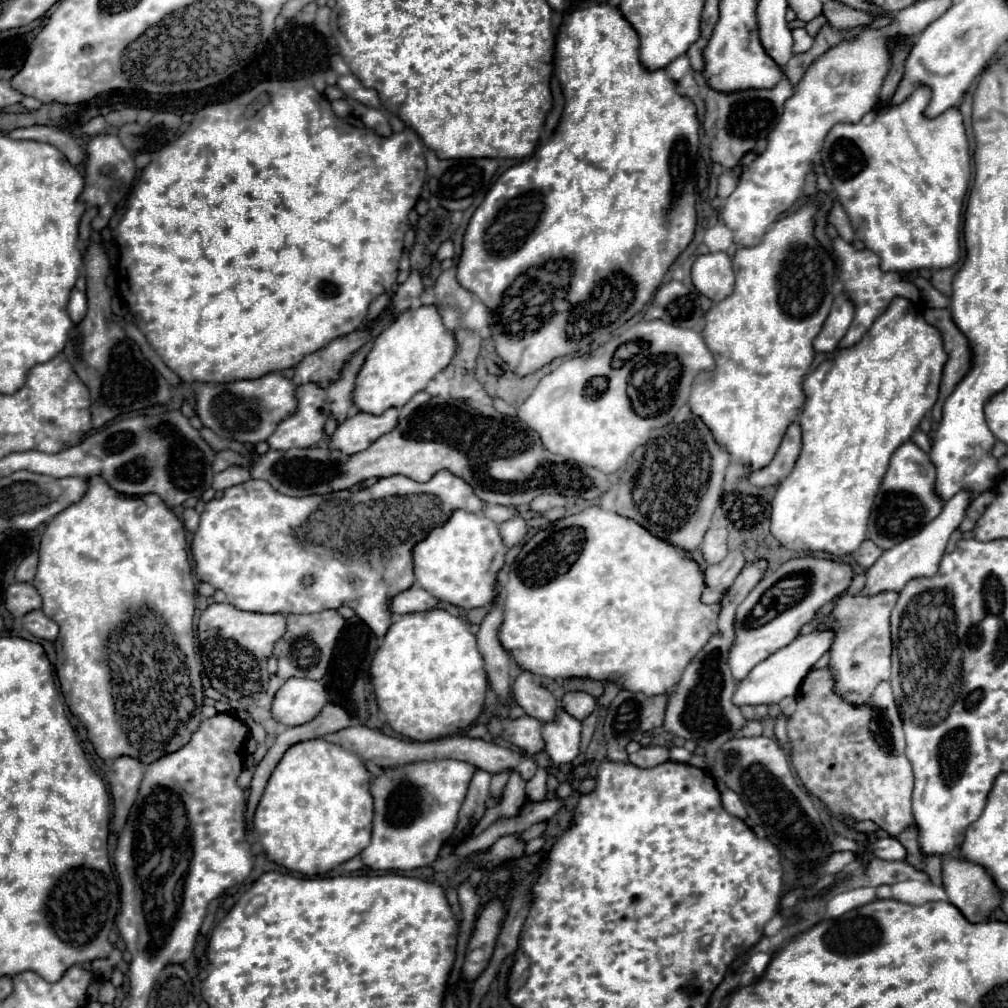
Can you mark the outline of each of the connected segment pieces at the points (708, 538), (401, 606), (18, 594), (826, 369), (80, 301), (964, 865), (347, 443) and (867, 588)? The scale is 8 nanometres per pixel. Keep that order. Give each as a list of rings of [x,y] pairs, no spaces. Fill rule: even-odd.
[[[713,528],[705,534],[703,558],[707,564],[721,562],[727,556],[727,536],[729,532],[725,528]]]
[[[415,586],[403,594],[399,594],[395,600],[393,600],[393,614],[417,614],[417,612],[427,612],[427,610],[433,610],[437,608],[439,604],[439,598],[431,596],[427,590]]]
[[[17,582],[5,590],[5,606],[13,616],[21,618],[31,610],[41,608],[41,596],[33,588],[33,584],[19,584]]]
[[[897,296],[873,322],[861,342],[849,348],[839,348],[835,358],[821,362],[817,370],[805,378],[803,390],[807,402],[799,414],[803,448],[793,472],[777,484],[771,502],[771,534],[785,548],[797,552],[829,552],[835,558],[859,548],[865,540],[865,522],[869,520],[871,504],[887,472],[891,454],[911,438],[921,418],[933,408],[945,360],[941,332],[925,322],[915,302]]]
[[[83,276],[77,280],[77,286],[73,288],[71,292],[71,298],[69,298],[69,306],[67,306],[67,312],[71,316],[71,320],[75,324],[79,324],[87,312],[87,300],[85,300],[85,280]]]
[[[959,852],[943,856],[943,886],[949,896],[949,902],[955,904],[969,922],[987,920],[991,908],[997,908],[1001,904],[1001,892],[991,874],[981,864],[969,862],[963,856],[959,856]]]
[[[389,408],[379,416],[359,412],[345,420],[345,424],[337,426],[335,434],[329,438],[329,444],[345,454],[357,454],[369,448],[369,444],[373,444],[385,432],[391,432],[397,426],[397,418],[397,408]]]
[[[961,490],[959,494],[955,494],[951,500],[945,502],[943,506],[943,512],[931,520],[919,534],[903,540],[901,544],[893,546],[891,550],[885,550],[881,554],[881,558],[871,566],[867,568],[867,580],[865,580],[865,586],[861,588],[859,596],[863,598],[871,598],[871,596],[877,596],[885,590],[893,590],[893,592],[901,592],[901,588],[913,580],[913,578],[921,578],[921,576],[935,576],[937,574],[937,566],[939,566],[939,560],[941,556],[945,554],[945,548],[947,548],[947,542],[949,542],[949,536],[959,528],[959,524],[963,522],[965,514],[967,514],[967,508],[971,506],[973,502],[973,496],[969,490]]]

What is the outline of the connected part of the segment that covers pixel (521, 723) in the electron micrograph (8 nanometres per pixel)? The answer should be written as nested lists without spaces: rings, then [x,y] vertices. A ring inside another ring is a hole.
[[[521,716],[517,720],[495,718],[489,724],[489,732],[495,736],[503,736],[507,742],[521,748],[527,756],[535,756],[545,750],[545,742],[539,734],[539,722],[531,716]]]

